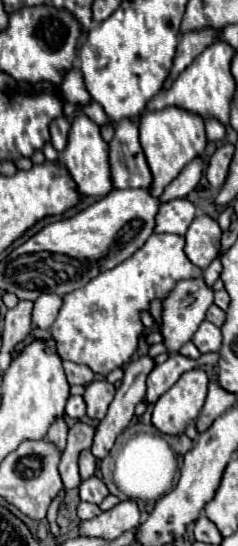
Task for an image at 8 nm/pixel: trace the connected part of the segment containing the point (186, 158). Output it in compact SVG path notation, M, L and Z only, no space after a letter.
M168 106L164 110L152 110L142 114L144 116L144 128L142 128L142 118L140 118L140 144L146 154L148 166L154 176L154 184L150 188L150 194L160 198L164 188L182 172L182 168L196 158L198 154L204 152L206 146L206 130L204 130L204 120L198 114L190 114L188 110Z

